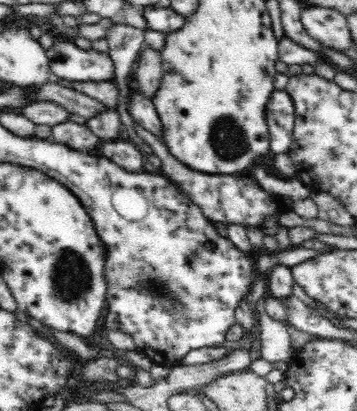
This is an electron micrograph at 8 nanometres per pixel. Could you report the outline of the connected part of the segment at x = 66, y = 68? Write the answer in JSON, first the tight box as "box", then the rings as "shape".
{"box":[46,40,115,82],"shape":[[[61,40],[46,50],[51,72],[70,82],[108,81],[115,77],[111,57],[93,50],[78,48],[71,40]]]}

